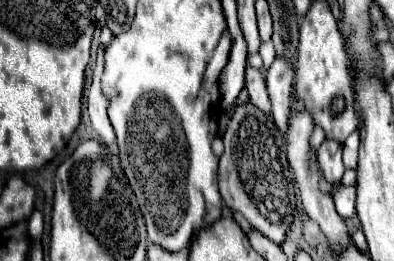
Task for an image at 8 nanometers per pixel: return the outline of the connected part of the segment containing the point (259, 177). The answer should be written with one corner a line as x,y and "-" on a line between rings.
240,104
228,122
224,136
224,152
218,164
218,188
224,204
240,212
258,232
272,242
282,244
296,214
294,186
286,160
286,142
274,120
256,106

